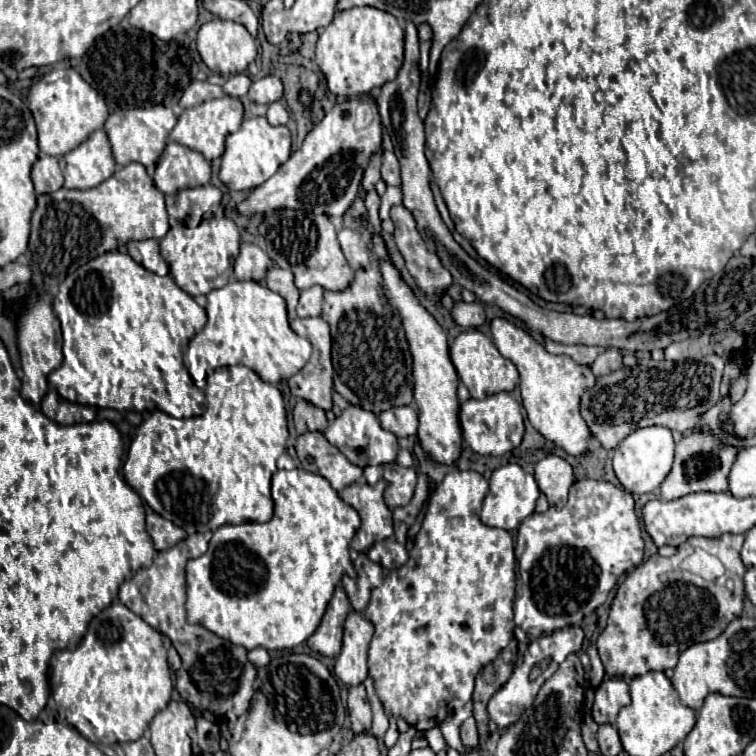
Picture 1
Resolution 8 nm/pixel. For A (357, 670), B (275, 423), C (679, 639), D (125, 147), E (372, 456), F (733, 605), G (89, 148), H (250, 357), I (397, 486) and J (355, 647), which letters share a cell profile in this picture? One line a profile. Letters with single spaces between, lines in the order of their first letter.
A J
B
C F
D
E
G
H
I

